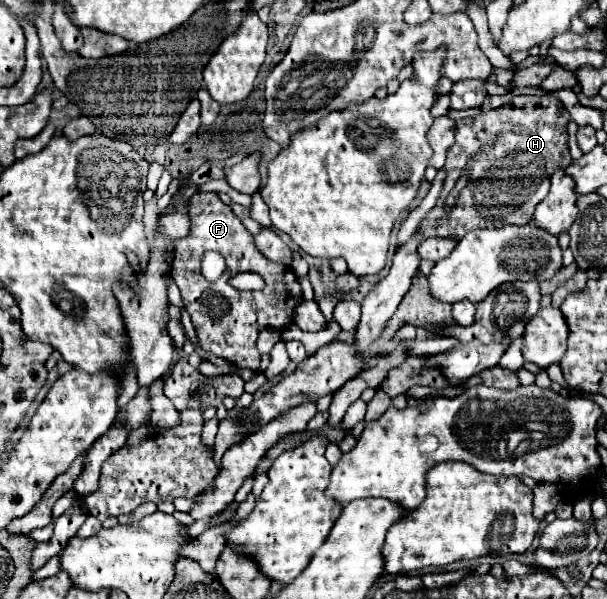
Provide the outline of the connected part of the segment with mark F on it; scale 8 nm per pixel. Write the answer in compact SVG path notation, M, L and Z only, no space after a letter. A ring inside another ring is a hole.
M198 192L196 196L192 196L190 200L190 222L192 222L192 230L190 236L186 236L184 240L176 242L176 250L174 250L174 262L172 262L172 276L174 282L178 284L180 292L182 292L182 300L186 306L186 312L192 318L192 324L196 328L198 334L198 342L204 350L236 364L236 368L248 368L248 370L258 370L260 366L260 352L256 348L256 340L258 340L258 332L260 330L284 330L292 324L294 320L294 310L296 306L302 302L302 288L300 282L296 278L296 274L292 272L290 266L280 264L280 262L270 262L266 260L256 248L254 248L254 238L252 234L244 228L244 224L240 222L240 218L230 210L230 206L226 206L214 192ZM206 250L216 250L220 252L226 262L234 262L234 266L230 270L226 270L222 274L220 280L216 282L208 282L202 274L200 274L200 260L204 256ZM238 272L258 272L264 278L264 288L260 292L238 292L234 290L228 280L238 274Z

